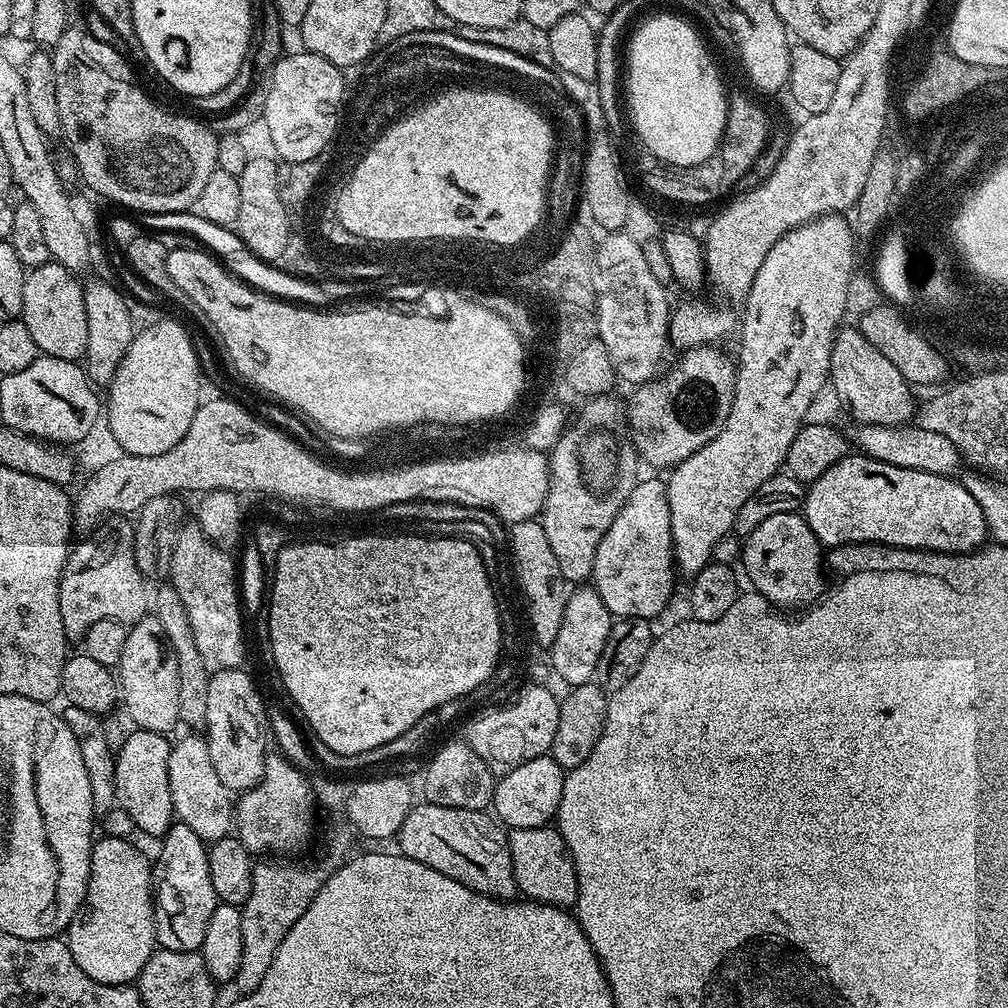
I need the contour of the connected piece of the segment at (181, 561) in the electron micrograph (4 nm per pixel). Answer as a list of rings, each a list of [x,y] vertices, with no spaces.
[[[191,526],[179,533],[176,546],[172,549],[172,566],[170,569],[170,583],[178,594],[184,607],[188,624],[194,630],[194,646],[202,653],[202,662],[212,672],[220,672],[223,668],[239,668],[244,660],[244,620],[242,611],[240,581],[238,579],[237,561],[231,560],[229,553],[213,542],[208,533],[198,526]]]

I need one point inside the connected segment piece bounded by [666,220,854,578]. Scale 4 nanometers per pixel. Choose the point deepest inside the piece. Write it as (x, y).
(792, 313)

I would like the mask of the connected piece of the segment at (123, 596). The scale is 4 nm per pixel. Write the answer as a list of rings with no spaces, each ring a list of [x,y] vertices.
[[[120,514],[109,516],[81,540],[84,541],[69,551],[60,579],[62,626],[72,642],[83,641],[86,630],[90,630],[94,622],[113,620],[131,626],[150,608],[149,593],[148,596],[144,593],[146,580],[140,575],[134,558],[136,530],[131,519]]]

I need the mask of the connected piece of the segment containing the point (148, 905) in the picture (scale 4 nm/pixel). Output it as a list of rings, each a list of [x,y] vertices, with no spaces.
[[[101,835],[99,839],[92,845],[92,857],[90,858],[90,878],[88,879],[88,889],[84,895],[84,904],[76,911],[76,916],[67,926],[66,943],[70,954],[74,958],[74,962],[78,966],[78,970],[82,970],[82,974],[86,974],[90,978],[94,978],[94,982],[99,984],[127,984],[131,985],[139,976],[142,966],[146,966],[146,962],[150,958],[150,954],[155,952],[158,945],[156,943],[156,905],[154,903],[154,872],[150,867],[150,860],[143,856],[138,849],[132,845],[131,839],[122,837],[112,837]]]

